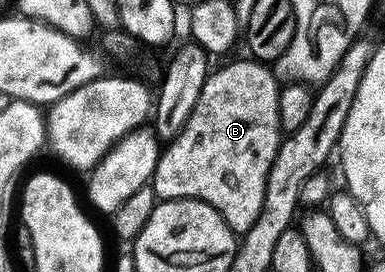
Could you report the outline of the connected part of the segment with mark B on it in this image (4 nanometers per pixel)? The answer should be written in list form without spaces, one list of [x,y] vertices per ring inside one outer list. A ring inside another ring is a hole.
[[[258,60],[246,61],[231,62],[216,74],[215,71],[208,73],[185,128],[160,155],[153,179],[156,199],[196,198],[215,209],[239,236],[253,228],[261,216],[269,174],[285,137],[283,117],[279,111],[280,79],[276,78],[270,65]]]

